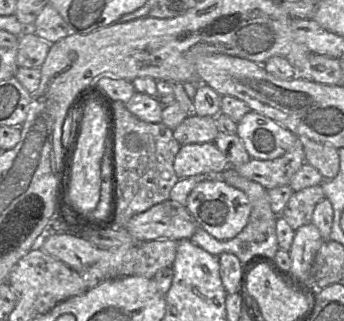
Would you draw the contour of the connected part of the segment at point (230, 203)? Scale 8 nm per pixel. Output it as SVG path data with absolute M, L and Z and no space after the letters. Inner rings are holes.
M222 174L210 176L197 184L187 198L186 208L193 216L198 228L202 228L220 241L237 236L248 224L251 213L251 204L247 195L223 181Z

